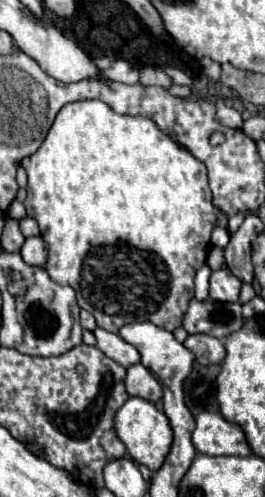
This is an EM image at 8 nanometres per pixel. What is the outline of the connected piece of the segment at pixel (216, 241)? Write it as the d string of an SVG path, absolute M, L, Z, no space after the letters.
M214 228L212 230L212 244L218 246L218 248L226 248L228 246L228 240L230 240L230 234L226 228Z

